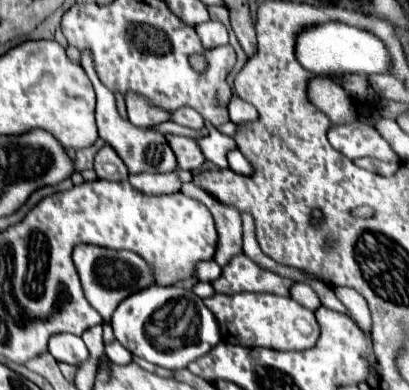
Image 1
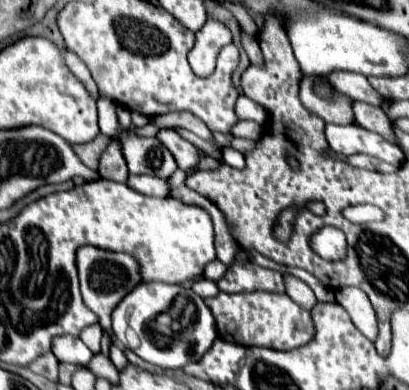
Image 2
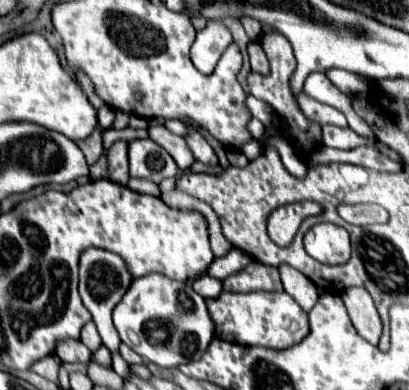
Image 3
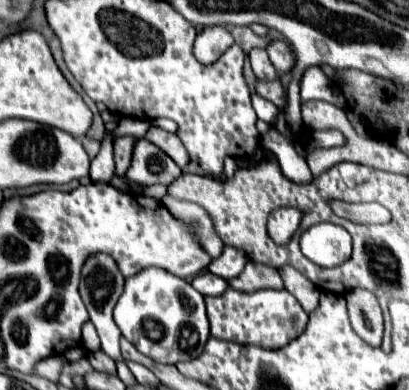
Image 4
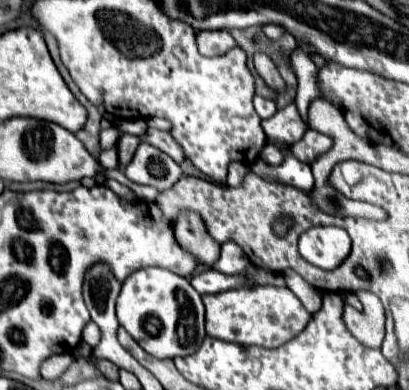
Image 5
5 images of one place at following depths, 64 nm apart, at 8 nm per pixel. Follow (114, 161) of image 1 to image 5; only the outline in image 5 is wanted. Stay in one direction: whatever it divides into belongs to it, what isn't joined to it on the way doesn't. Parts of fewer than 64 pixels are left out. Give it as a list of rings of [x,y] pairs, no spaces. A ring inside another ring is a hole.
[[[130,134],[120,136],[120,140],[116,144],[118,146],[118,164],[120,164],[120,170],[124,170],[126,164],[132,160],[138,144],[140,144],[140,138],[138,136],[130,136]]]

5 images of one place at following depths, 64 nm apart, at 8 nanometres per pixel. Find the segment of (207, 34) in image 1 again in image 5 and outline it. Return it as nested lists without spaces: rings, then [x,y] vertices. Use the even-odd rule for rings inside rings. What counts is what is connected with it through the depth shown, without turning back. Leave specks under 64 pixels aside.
[[[220,30],[220,32],[198,32],[196,44],[198,44],[198,52],[202,56],[222,56],[230,48],[236,46],[236,42],[234,42],[234,38],[230,36],[228,30]]]

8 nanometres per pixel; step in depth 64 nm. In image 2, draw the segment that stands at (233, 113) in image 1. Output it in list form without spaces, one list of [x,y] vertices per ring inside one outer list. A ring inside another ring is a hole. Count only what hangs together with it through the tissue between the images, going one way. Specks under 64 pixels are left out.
[[[238,96],[238,100],[236,100],[236,114],[238,114],[240,120],[254,120],[258,124],[268,122],[264,110],[258,104],[254,104],[248,98],[244,98],[244,96]]]

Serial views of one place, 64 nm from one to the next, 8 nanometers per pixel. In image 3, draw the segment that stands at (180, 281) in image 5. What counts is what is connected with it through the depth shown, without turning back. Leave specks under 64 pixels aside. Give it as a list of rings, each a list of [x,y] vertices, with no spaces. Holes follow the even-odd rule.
[[[160,274],[136,278],[120,304],[114,308],[112,318],[120,340],[136,354],[162,368],[176,368],[180,364],[200,360],[214,338],[214,324],[208,316],[204,298],[186,282],[176,282]],[[132,334],[138,336],[138,342],[130,338]]]

